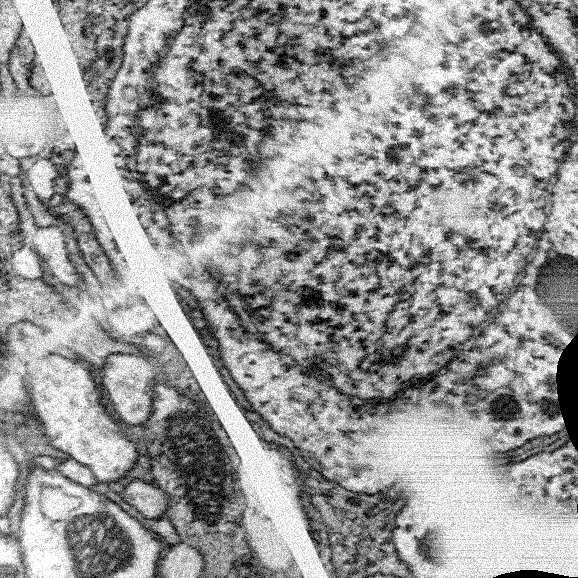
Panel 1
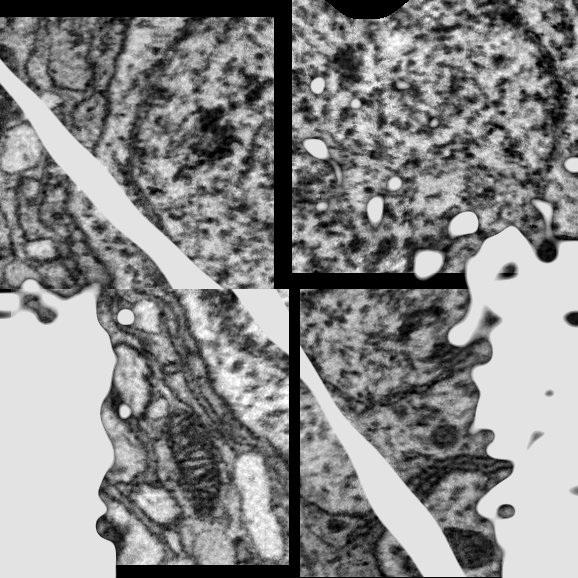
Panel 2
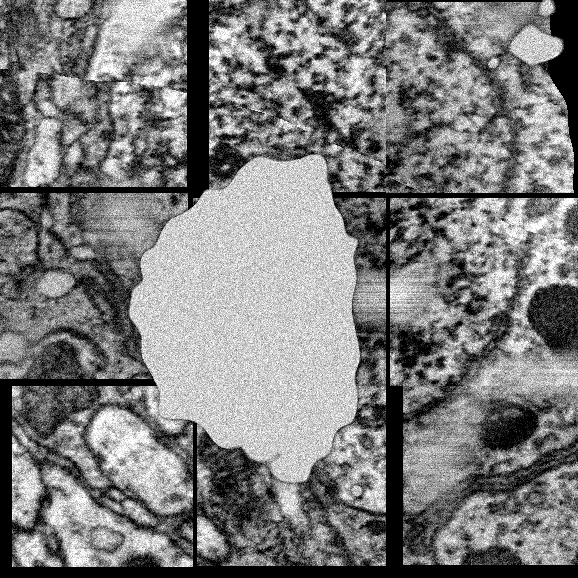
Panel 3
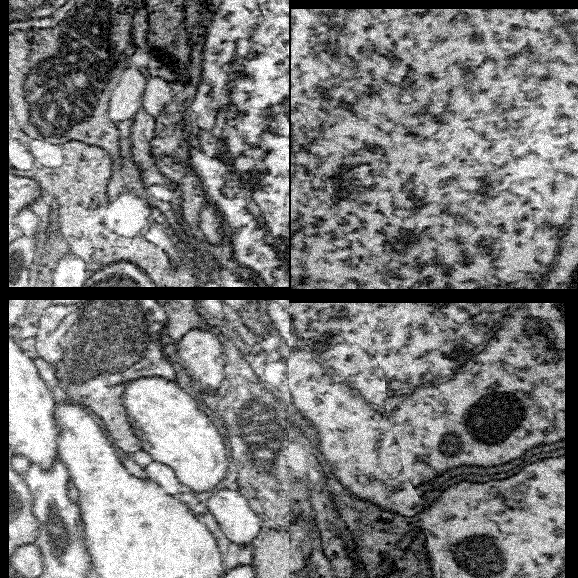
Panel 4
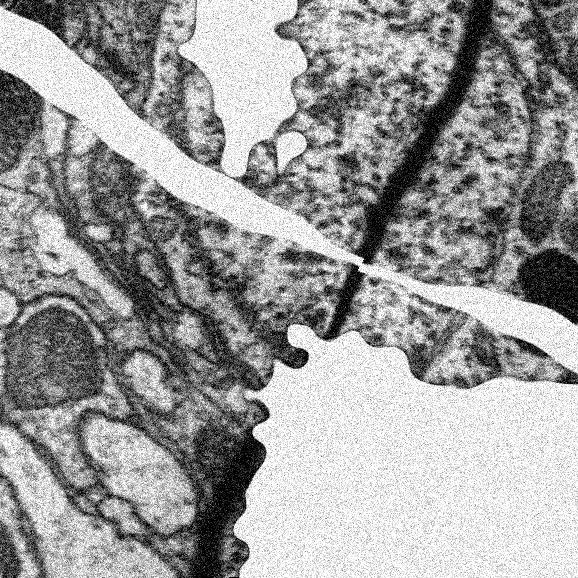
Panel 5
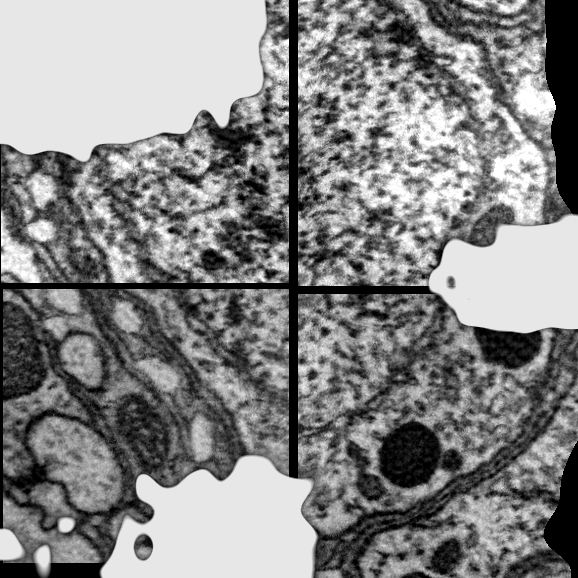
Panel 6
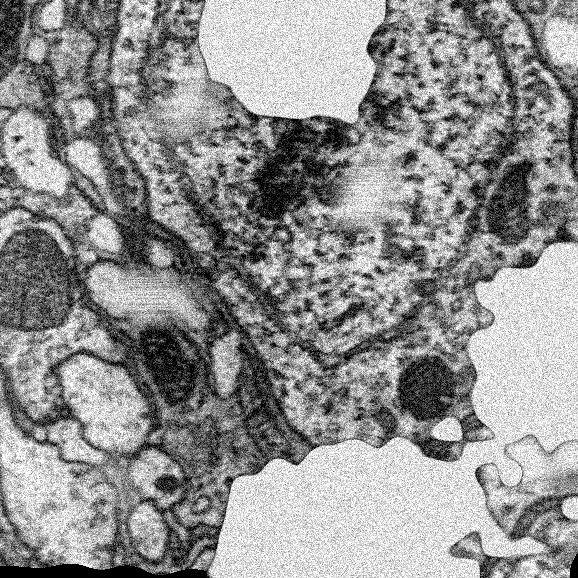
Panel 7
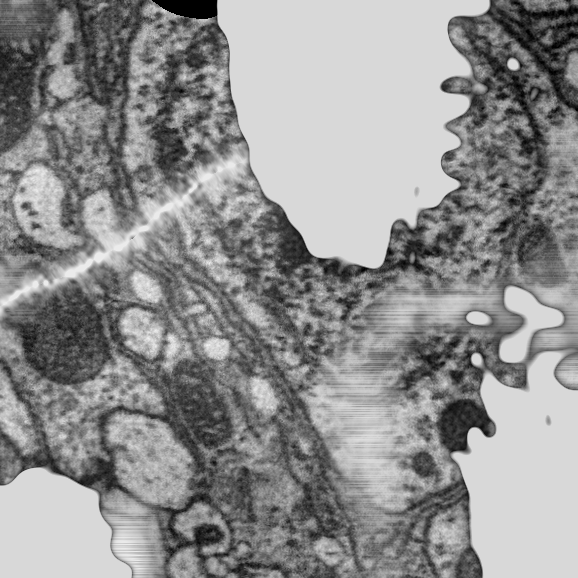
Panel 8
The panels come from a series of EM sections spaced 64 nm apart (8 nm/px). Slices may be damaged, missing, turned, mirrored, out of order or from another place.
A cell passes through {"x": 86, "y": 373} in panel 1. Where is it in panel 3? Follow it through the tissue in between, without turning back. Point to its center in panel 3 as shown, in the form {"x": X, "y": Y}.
{"x": 127, "y": 448}

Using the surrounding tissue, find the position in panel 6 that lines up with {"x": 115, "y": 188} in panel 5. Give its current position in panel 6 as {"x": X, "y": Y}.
{"x": 48, "y": 189}

